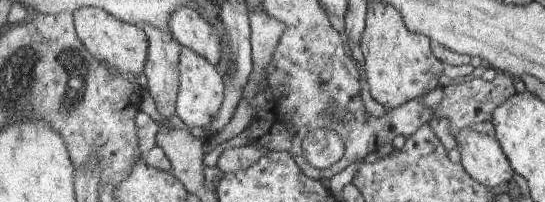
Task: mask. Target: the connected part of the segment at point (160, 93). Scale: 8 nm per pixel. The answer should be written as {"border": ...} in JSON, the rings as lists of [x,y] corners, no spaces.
{"border":[[[145,25],[150,39],[150,56],[146,65],[148,91],[154,98],[160,115],[176,114],[180,86],[182,45],[169,30]]]}

